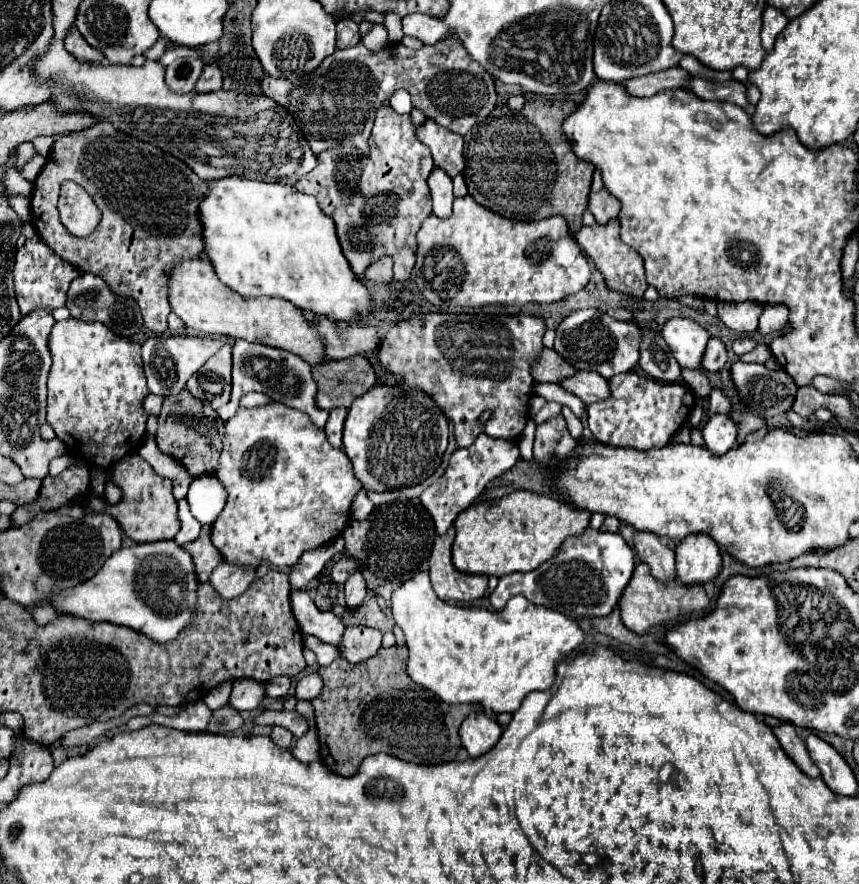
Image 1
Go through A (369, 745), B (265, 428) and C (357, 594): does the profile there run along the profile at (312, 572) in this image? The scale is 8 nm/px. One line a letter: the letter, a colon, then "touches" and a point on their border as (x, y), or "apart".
A: apart
B: touches (313, 549)
C: apart

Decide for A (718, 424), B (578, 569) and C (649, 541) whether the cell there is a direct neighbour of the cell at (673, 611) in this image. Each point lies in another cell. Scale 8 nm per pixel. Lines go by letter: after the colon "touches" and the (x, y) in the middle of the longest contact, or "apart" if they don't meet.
A: apart
B: touches (627, 584)
C: touches (653, 574)

